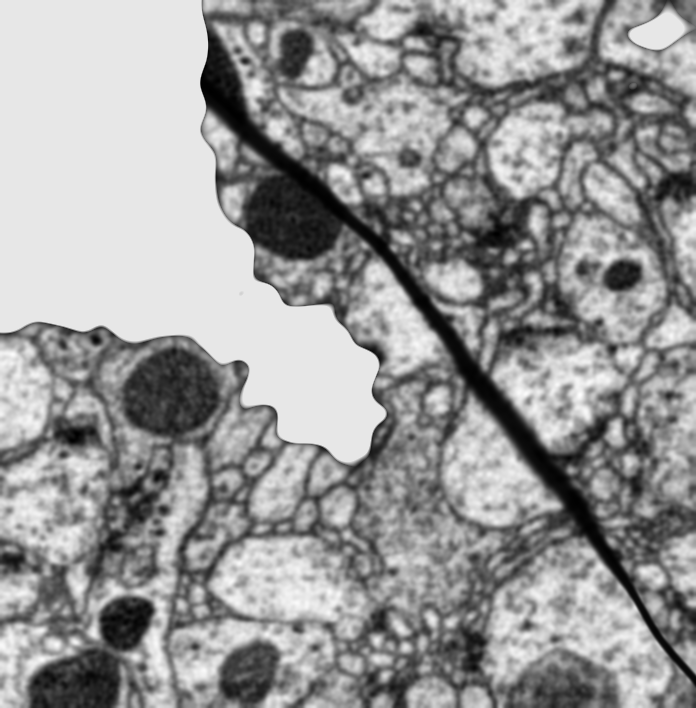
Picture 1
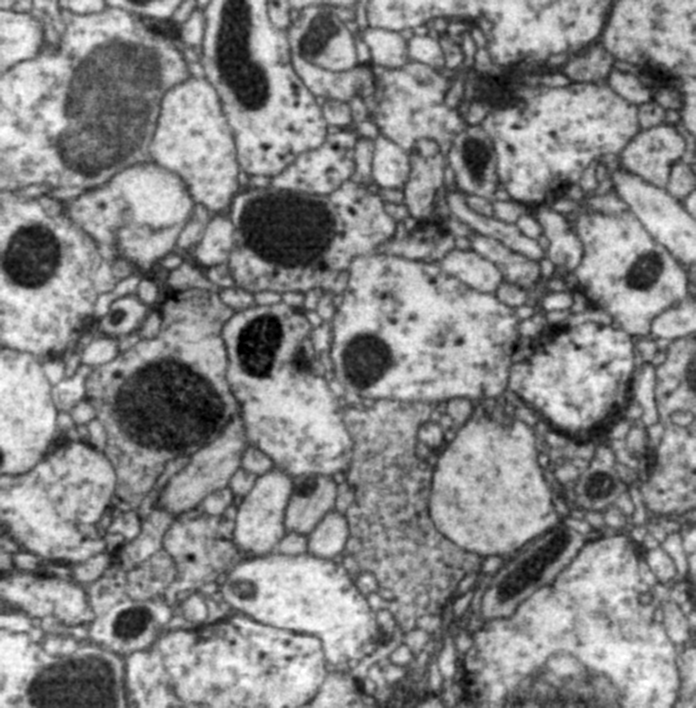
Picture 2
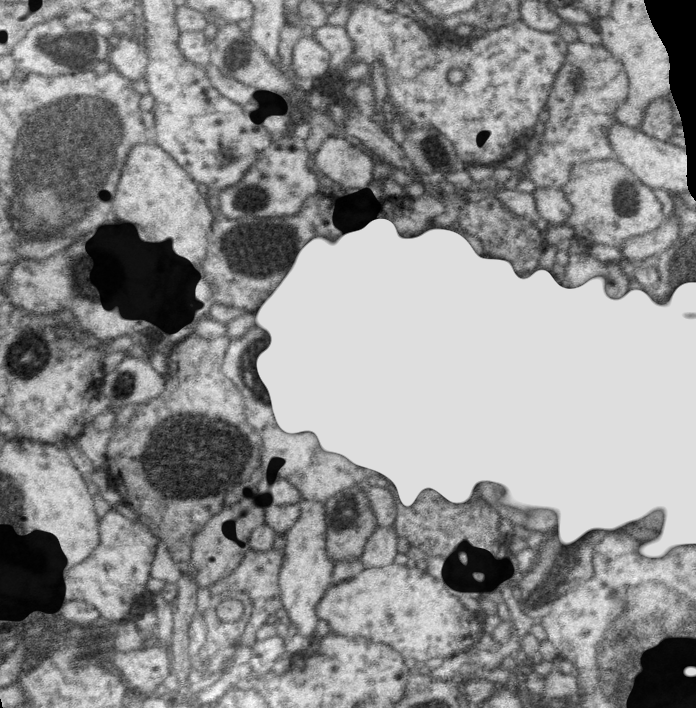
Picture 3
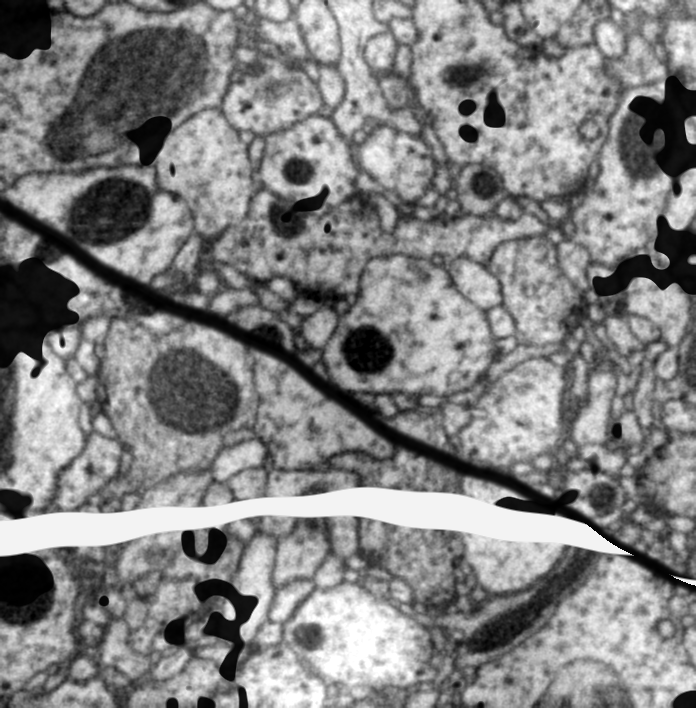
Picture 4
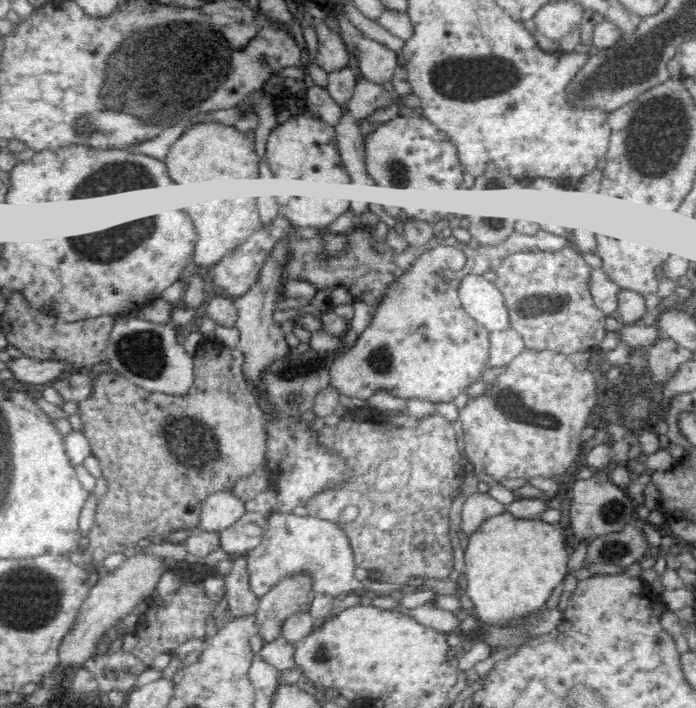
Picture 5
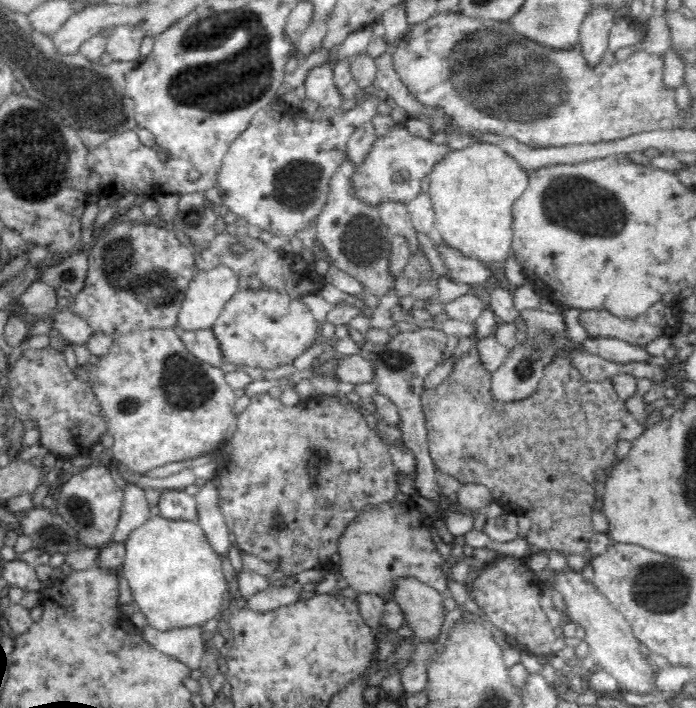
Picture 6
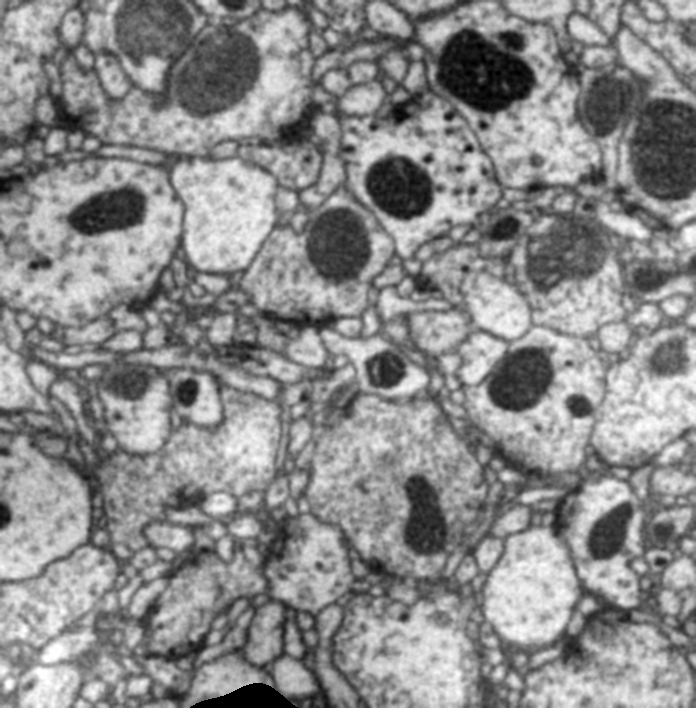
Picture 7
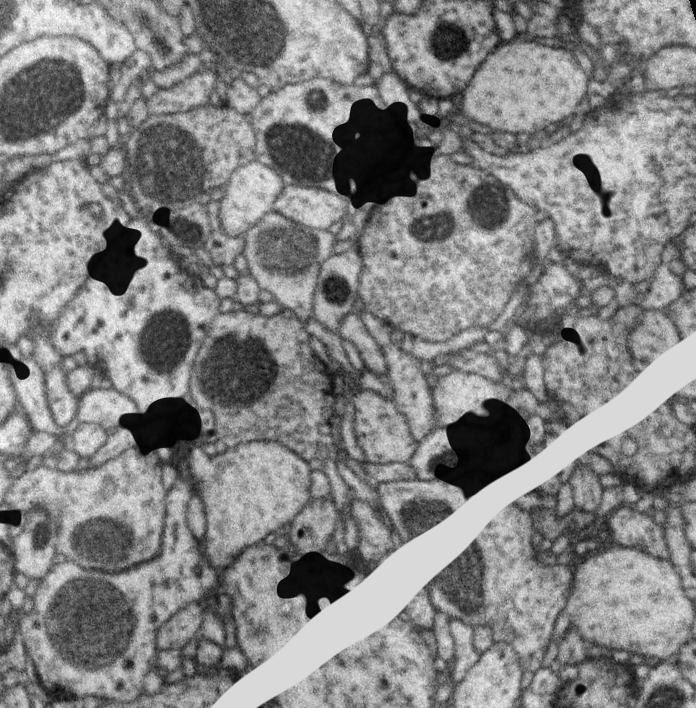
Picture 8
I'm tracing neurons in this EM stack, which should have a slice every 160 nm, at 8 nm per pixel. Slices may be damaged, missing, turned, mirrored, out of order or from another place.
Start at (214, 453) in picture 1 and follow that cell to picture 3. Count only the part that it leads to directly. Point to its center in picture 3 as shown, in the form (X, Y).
(219, 548)

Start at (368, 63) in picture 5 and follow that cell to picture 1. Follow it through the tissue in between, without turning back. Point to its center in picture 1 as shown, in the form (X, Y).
(377, 60)

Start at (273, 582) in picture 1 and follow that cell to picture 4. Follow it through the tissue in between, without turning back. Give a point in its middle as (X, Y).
(344, 633)

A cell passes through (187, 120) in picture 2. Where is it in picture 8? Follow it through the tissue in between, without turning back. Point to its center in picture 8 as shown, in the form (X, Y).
(247, 491)

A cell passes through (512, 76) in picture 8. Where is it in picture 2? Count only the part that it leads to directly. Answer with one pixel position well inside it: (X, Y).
(488, 494)

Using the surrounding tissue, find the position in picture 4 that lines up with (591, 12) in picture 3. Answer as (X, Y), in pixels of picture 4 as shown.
(670, 61)

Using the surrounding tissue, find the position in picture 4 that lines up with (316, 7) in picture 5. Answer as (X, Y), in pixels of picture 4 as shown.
(313, 1)

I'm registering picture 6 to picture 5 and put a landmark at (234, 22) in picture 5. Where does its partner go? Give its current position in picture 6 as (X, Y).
(462, 32)

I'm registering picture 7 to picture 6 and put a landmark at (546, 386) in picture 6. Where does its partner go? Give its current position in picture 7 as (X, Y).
(149, 386)

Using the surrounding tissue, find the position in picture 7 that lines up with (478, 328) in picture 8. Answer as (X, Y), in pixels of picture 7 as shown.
(318, 491)

